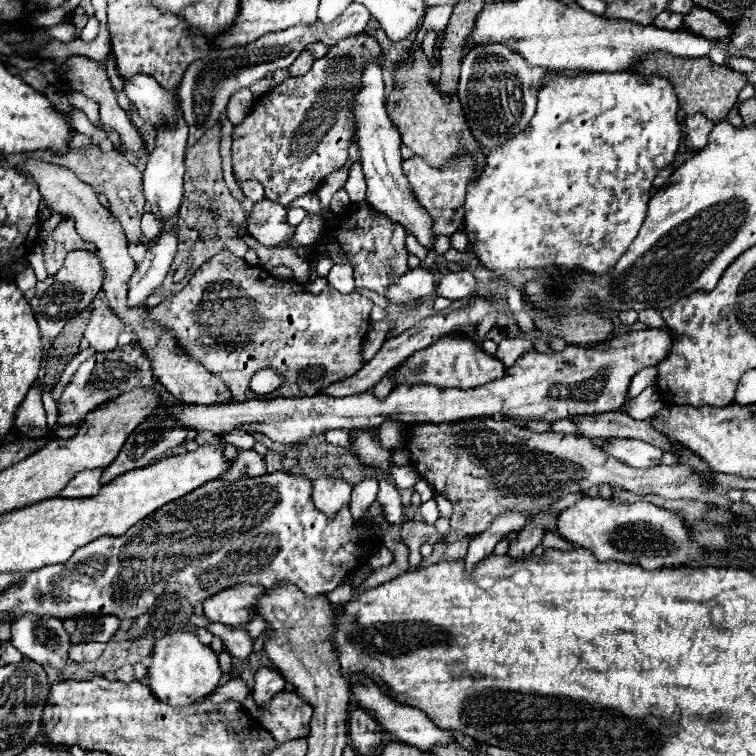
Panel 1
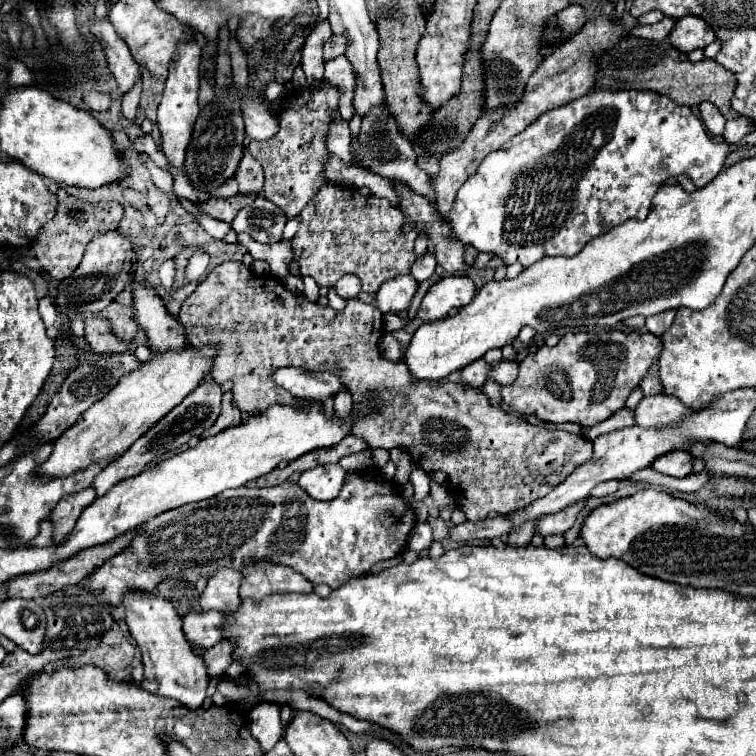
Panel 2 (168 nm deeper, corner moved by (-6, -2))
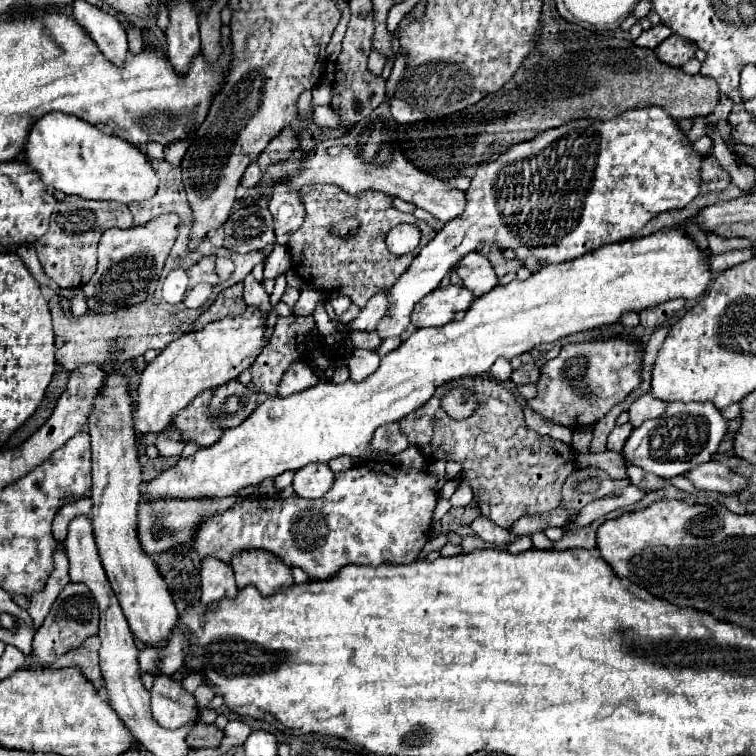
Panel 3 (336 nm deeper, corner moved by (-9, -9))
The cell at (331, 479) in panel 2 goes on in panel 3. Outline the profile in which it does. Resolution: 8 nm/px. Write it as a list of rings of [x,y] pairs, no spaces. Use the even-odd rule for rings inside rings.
[[[308,464],[294,474],[292,488],[302,498],[322,498],[334,484],[334,472],[328,464]]]

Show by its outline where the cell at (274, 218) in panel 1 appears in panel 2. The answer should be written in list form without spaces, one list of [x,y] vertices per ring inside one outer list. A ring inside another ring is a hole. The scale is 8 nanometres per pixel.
[[[259,195],[251,205],[243,207],[237,213],[231,227],[237,233],[239,231],[249,233],[259,243],[277,243],[283,237],[285,223],[287,223],[287,217],[283,209],[279,209],[275,203]]]

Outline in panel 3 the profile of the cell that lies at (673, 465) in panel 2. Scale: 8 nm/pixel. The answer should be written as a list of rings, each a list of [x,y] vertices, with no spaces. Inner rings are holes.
[[[712,460],[706,464],[700,464],[692,472],[686,474],[686,478],[698,488],[708,492],[722,492],[722,494],[738,494],[748,488],[748,480],[736,472],[732,472],[724,462]]]

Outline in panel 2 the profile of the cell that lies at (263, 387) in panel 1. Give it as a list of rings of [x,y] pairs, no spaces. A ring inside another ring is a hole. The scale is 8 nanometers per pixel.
[[[279,367],[275,373],[271,373],[271,379],[275,385],[287,389],[295,397],[319,403],[333,399],[343,389],[339,379],[331,373],[309,373],[295,367]]]

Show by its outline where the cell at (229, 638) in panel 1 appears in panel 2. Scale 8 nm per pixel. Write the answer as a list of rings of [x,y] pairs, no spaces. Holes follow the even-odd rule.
[[[211,611],[189,613],[183,617],[183,631],[193,645],[209,649],[225,639],[223,621],[225,621],[223,613],[211,613]]]

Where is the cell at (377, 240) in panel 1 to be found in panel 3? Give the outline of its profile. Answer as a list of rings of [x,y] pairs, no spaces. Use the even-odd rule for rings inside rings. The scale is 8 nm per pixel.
[[[312,184],[312,186],[306,186],[306,188],[300,188],[300,196],[302,196],[302,202],[304,202],[304,208],[306,208],[306,218],[304,218],[304,224],[302,224],[302,228],[290,238],[290,242],[288,242],[288,250],[290,250],[290,258],[292,258],[292,268],[296,270],[296,274],[300,276],[300,278],[304,278],[304,282],[306,284],[312,284],[312,286],[316,286],[318,290],[324,290],[324,292],[328,292],[328,294],[344,294],[344,296],[350,296],[350,300],[356,304],[356,306],[360,306],[360,308],[364,308],[366,306],[366,302],[374,296],[374,294],[378,294],[378,292],[384,292],[384,290],[390,290],[392,286],[394,286],[394,282],[398,280],[398,276],[412,264],[412,260],[416,258],[416,254],[420,252],[420,246],[424,246],[426,242],[430,242],[434,236],[436,236],[436,232],[434,232],[434,228],[432,226],[428,226],[426,222],[422,222],[422,220],[418,220],[414,214],[404,214],[404,212],[398,212],[396,208],[392,208],[392,196],[386,196],[386,194],[382,194],[382,192],[374,192],[374,190],[366,190],[366,192],[360,192],[360,194],[354,194],[354,196],[350,196],[350,194],[346,194],[346,192],[342,192],[338,186],[322,186],[322,184]],[[350,216],[354,216],[354,218],[360,218],[362,220],[362,226],[360,226],[360,230],[358,230],[358,234],[356,236],[352,236],[352,238],[348,238],[348,240],[342,240],[342,238],[336,238],[336,236],[332,236],[330,234],[330,224],[332,222],[338,222],[338,220],[344,220],[344,218],[350,218]],[[402,222],[410,222],[410,224],[416,224],[418,226],[418,230],[420,230],[420,234],[422,234],[422,242],[420,242],[420,246],[416,248],[416,250],[412,250],[412,252],[408,252],[408,254],[402,254],[402,256],[396,256],[396,254],[392,254],[390,250],[388,250],[388,246],[386,246],[386,234],[388,234],[388,230],[390,228],[394,228],[394,226],[398,226],[398,224],[402,224]]]

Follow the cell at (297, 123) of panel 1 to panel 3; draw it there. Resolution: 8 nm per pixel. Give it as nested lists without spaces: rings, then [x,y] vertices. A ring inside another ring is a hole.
[[[286,182],[274,186],[274,196],[268,202],[268,210],[274,218],[274,234],[276,244],[286,246],[290,236],[302,226],[304,222],[304,204],[296,190],[290,190]]]

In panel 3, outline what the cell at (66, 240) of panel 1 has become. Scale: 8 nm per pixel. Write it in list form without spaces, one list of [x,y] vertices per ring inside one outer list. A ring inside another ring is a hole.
[[[70,196],[68,200],[62,200],[54,206],[54,212],[50,216],[50,230],[36,240],[36,252],[38,252],[38,260],[46,272],[48,278],[52,278],[60,288],[82,288],[84,284],[90,282],[90,276],[96,272],[96,248],[98,248],[98,240],[100,236],[110,230],[110,228],[130,228],[134,226],[132,222],[132,214],[130,208],[118,202],[92,202],[92,200],[82,200],[78,196]]]

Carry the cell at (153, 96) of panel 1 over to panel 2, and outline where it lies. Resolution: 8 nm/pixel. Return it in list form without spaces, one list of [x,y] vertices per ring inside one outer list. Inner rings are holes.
[[[91,19],[91,33],[97,35],[99,43],[103,45],[109,69],[117,79],[119,91],[129,93],[141,81],[141,67],[131,57],[125,41],[119,39],[119,35],[115,33],[113,25],[107,19],[103,21]]]

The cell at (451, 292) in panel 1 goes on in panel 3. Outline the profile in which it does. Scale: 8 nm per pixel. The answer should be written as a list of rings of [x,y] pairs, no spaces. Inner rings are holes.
[[[444,286],[424,296],[412,312],[412,324],[416,328],[430,328],[430,326],[444,326],[454,320],[456,312],[464,312],[470,308],[474,294],[464,286]]]

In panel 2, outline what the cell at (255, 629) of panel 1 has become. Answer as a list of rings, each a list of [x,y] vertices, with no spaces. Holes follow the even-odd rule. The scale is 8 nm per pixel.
[[[225,639],[219,645],[215,645],[215,647],[211,647],[211,649],[205,651],[203,659],[207,661],[207,665],[211,669],[209,671],[209,677],[215,677],[215,675],[223,675],[225,673],[225,669],[233,661],[233,651],[235,651],[235,641],[231,641],[231,639]]]

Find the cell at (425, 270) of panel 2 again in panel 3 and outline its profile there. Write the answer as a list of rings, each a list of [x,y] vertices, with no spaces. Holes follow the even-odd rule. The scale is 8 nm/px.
[[[634,108],[634,110],[626,110],[624,114],[620,114],[620,116],[612,118],[612,120],[606,120],[606,122],[600,122],[600,120],[570,120],[570,122],[566,122],[560,128],[552,128],[552,130],[540,132],[530,142],[522,142],[522,144],[512,146],[506,154],[500,156],[500,160],[492,160],[490,164],[480,164],[478,166],[476,176],[474,176],[474,180],[472,180],[472,184],[470,184],[470,188],[466,192],[468,204],[466,204],[466,210],[464,210],[462,218],[458,218],[456,222],[448,222],[436,234],[436,238],[420,250],[420,254],[414,258],[412,266],[390,288],[390,292],[388,292],[388,314],[378,322],[378,328],[376,328],[378,336],[380,338],[390,338],[390,336],[400,336],[402,332],[406,332],[406,328],[410,324],[410,314],[414,310],[414,304],[420,302],[432,290],[436,290],[440,286],[442,278],[450,272],[452,264],[456,264],[458,260],[462,260],[462,256],[466,256],[468,252],[478,250],[478,246],[482,242],[496,244],[500,248],[504,248],[504,250],[506,248],[514,250],[516,256],[524,260],[524,266],[530,272],[540,270],[544,264],[560,264],[560,262],[574,260],[574,258],[578,258],[578,256],[582,256],[586,252],[592,252],[592,250],[600,248],[602,244],[612,244],[612,242],[618,242],[622,238],[630,238],[632,234],[636,234],[638,230],[642,230],[654,216],[658,216],[662,212],[684,208],[690,200],[694,200],[700,194],[700,164],[702,164],[702,154],[696,154],[692,150],[692,144],[684,144],[684,132],[678,128],[678,122],[672,120],[662,108]]]

